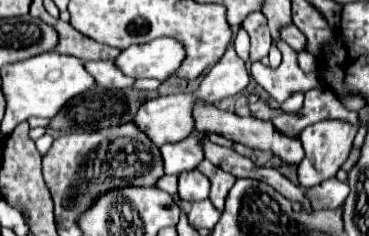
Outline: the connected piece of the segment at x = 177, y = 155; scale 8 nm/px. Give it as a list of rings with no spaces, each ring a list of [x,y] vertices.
[[[195,132],[181,142],[161,146],[159,150],[163,156],[165,174],[181,174],[185,170],[195,170],[197,164],[203,160],[201,142],[205,136],[207,134],[203,134],[203,132]]]

